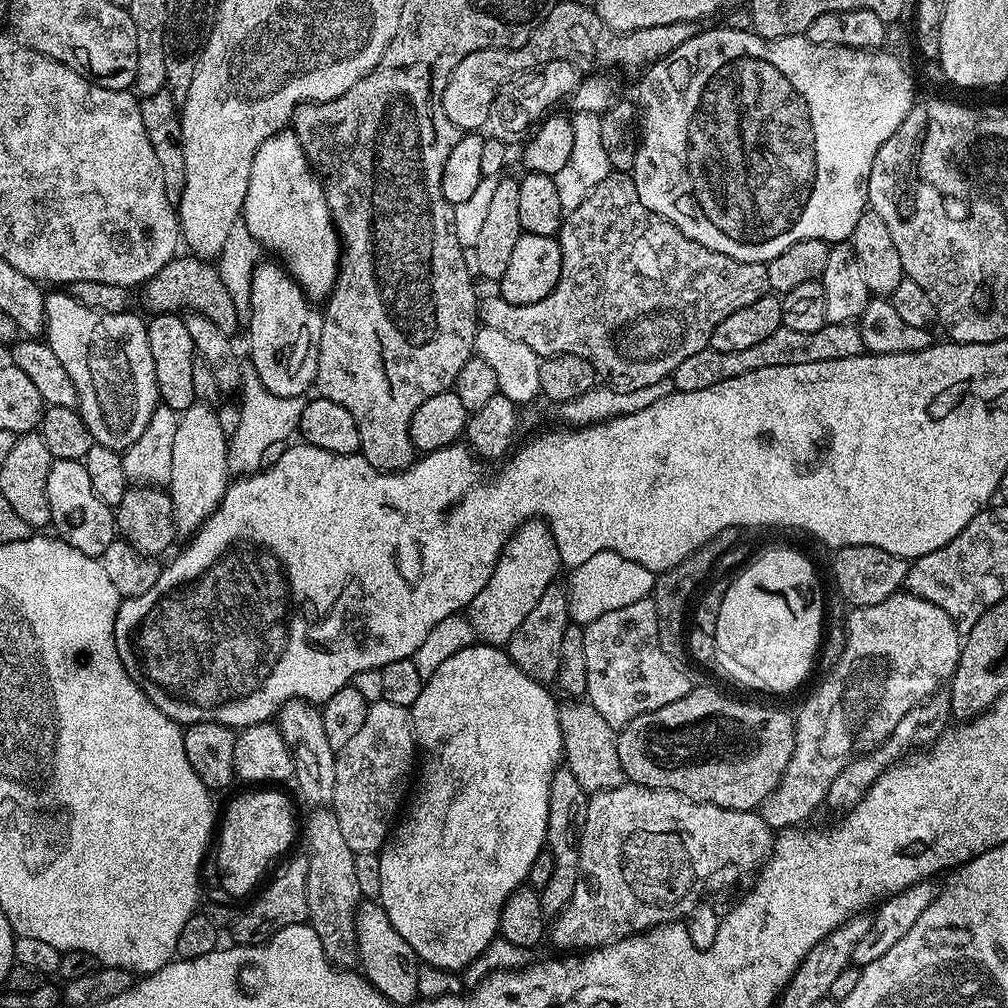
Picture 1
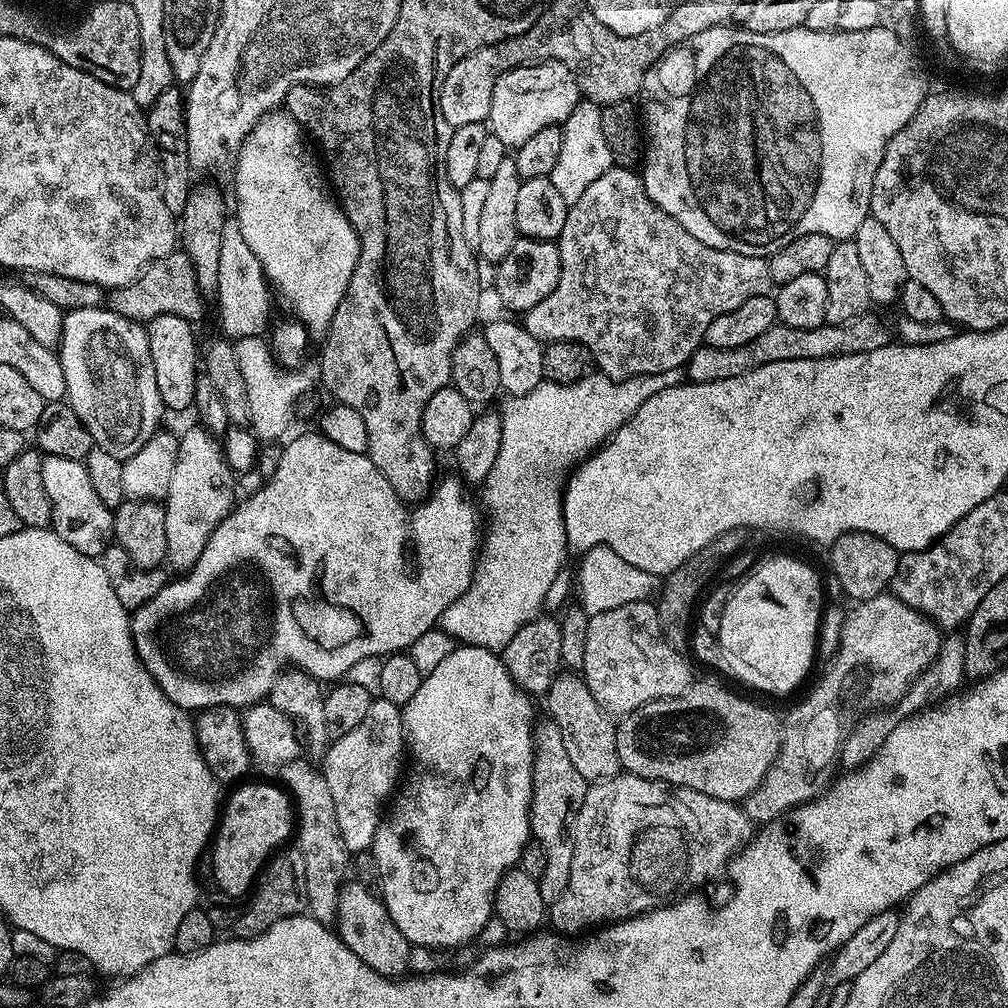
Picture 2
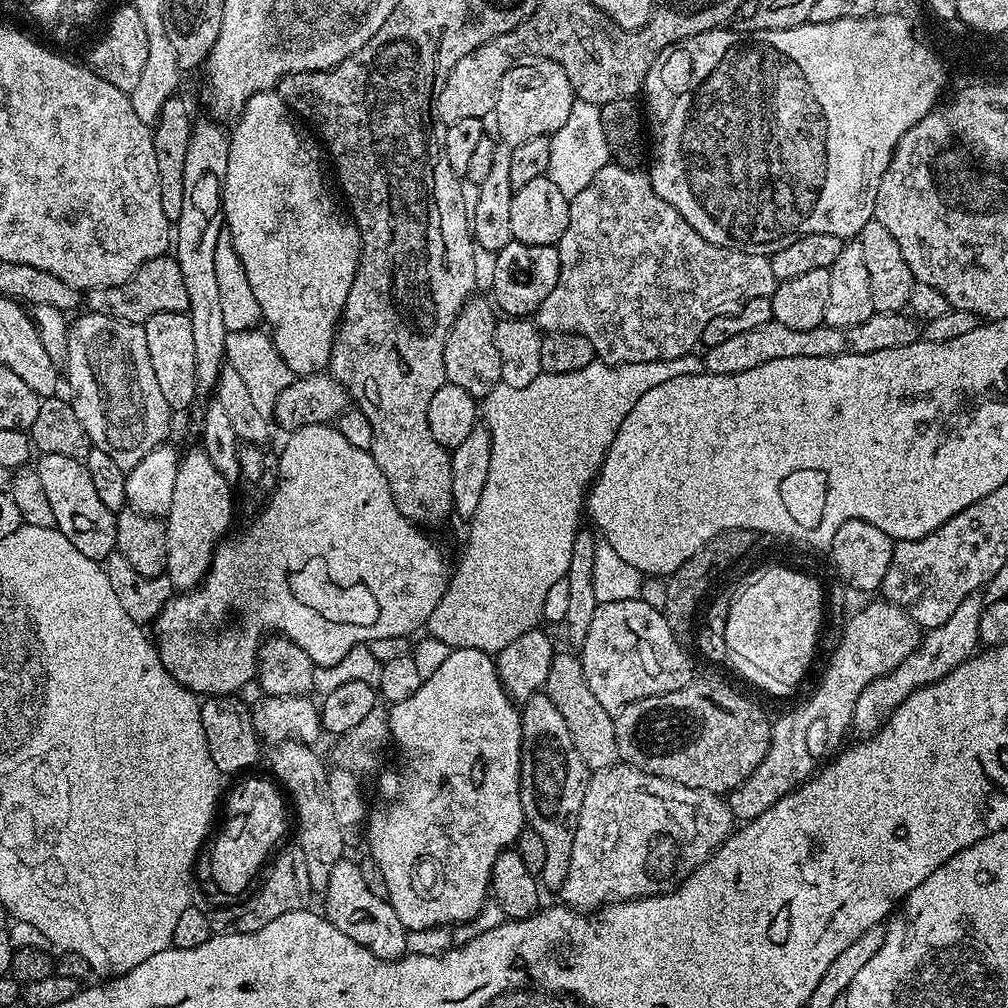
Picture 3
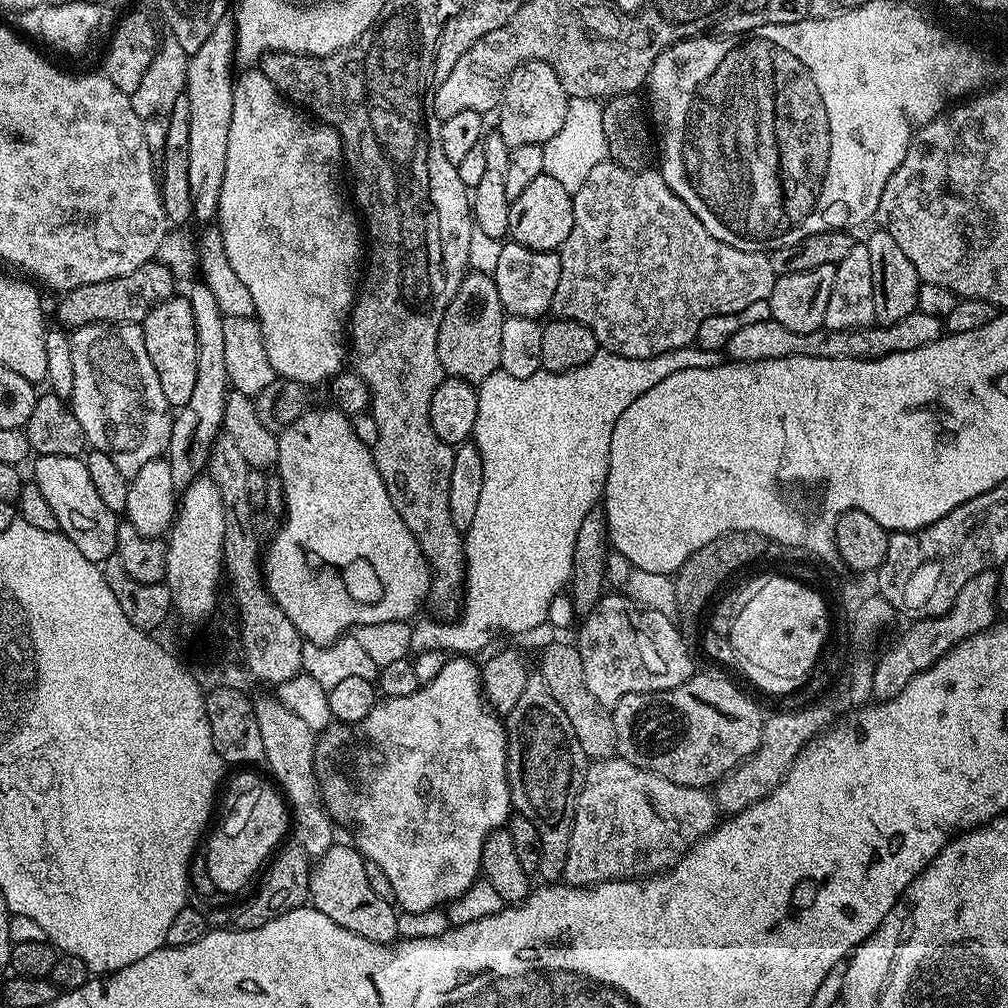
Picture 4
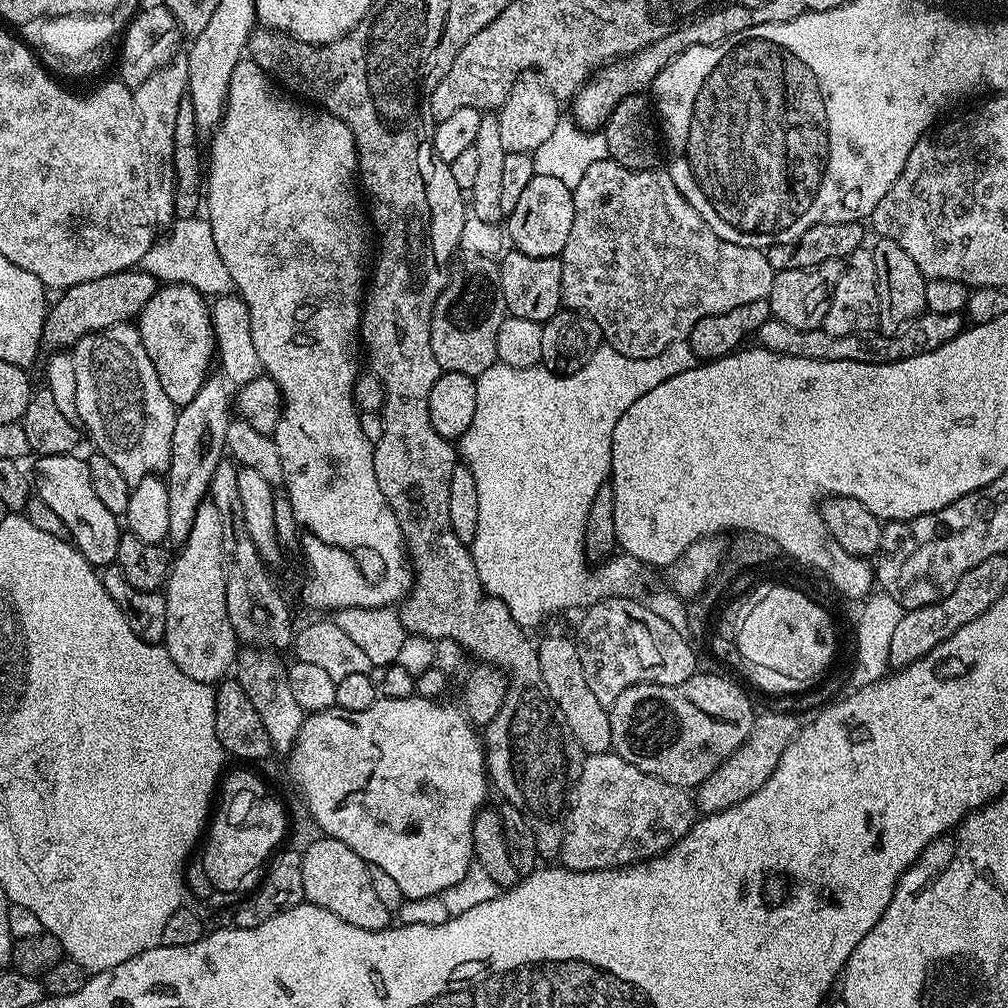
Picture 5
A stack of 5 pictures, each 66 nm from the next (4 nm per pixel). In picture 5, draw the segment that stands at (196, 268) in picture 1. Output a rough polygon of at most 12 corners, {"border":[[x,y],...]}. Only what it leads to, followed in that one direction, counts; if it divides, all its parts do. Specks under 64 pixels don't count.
{"border":[[143,270],[106,274],[55,297],[45,345],[135,321],[158,281]]}

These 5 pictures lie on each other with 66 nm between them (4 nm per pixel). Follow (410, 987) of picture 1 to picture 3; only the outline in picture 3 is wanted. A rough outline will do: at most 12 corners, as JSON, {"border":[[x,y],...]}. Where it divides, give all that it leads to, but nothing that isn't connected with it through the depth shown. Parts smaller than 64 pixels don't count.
{"border":[[341,858],[322,893],[323,915],[383,960],[407,953],[394,906]]}

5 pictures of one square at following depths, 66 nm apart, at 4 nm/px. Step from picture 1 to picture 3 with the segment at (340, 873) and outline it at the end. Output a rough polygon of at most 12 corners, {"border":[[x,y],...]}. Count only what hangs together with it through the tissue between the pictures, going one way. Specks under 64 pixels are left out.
{"border":[[283,739],[273,774],[296,811],[294,842],[313,893],[345,855],[328,768]]}

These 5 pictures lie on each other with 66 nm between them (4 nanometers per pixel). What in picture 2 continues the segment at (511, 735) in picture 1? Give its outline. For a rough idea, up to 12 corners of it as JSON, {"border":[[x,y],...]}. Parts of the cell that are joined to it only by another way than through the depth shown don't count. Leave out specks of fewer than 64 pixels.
{"border":[[453,647],[403,705],[370,849],[409,944],[494,916],[532,821],[533,697]]}

